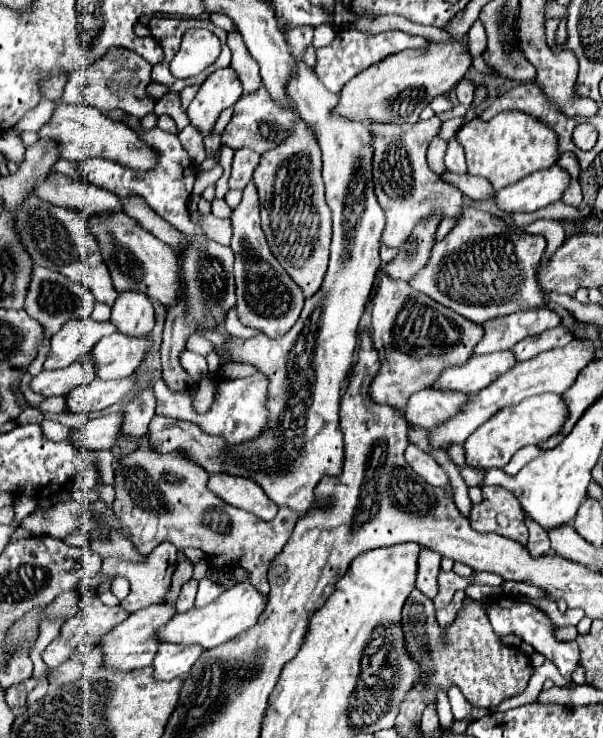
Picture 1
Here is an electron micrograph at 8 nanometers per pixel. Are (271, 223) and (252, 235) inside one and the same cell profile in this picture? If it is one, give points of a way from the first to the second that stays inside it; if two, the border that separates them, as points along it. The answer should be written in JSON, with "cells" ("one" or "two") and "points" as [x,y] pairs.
{"cells":"two","points":[[253,181],[258,189],[261,204],[261,225],[268,246],[274,258],[278,260],[282,268],[290,275],[290,278],[301,288],[304,297]]}

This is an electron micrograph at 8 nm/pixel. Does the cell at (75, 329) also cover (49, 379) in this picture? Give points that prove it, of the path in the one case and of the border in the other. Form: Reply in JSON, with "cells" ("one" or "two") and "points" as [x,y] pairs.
{"cells":"two","points":[[45,369],[55,370],[58,368],[66,368],[66,366],[70,366],[70,364],[73,364],[74,362],[81,360],[85,355],[89,355]]}

